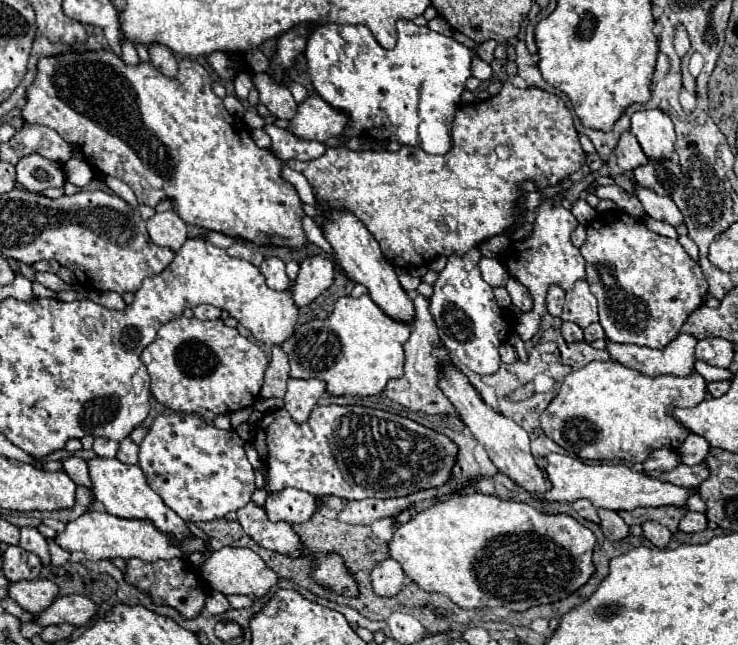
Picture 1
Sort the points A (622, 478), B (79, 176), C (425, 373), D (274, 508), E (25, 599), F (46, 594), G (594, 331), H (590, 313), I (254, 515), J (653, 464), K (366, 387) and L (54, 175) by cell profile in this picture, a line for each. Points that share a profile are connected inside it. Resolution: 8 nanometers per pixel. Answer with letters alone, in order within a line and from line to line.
A
B
C
D
E F
G
H
I
J
K
L

